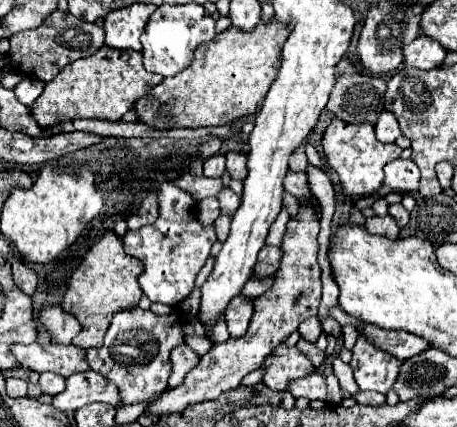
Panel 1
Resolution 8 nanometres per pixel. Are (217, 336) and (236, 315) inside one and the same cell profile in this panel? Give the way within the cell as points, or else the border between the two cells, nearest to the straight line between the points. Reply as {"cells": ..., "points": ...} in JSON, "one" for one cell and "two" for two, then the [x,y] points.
{"cells":"two","points":[[224,317],[230,337]]}

